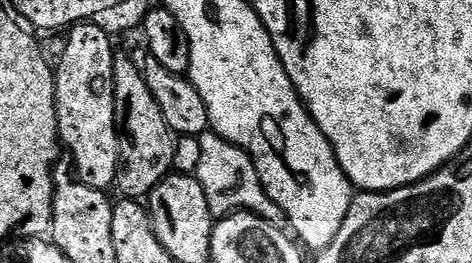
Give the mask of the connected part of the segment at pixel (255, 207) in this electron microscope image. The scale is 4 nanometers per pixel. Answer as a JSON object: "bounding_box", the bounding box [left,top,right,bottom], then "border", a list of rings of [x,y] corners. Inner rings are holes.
{"bounding_box":[194,129,291,233],"border":[[[210,129],[200,134],[199,146],[201,158],[199,159],[198,171],[194,175],[202,183],[214,221],[228,217],[234,212],[245,211],[255,214],[256,217],[266,219],[267,222],[283,233],[288,233],[291,230],[288,216],[270,199],[265,188],[262,187],[257,168],[254,167],[248,153],[222,139]]]}

